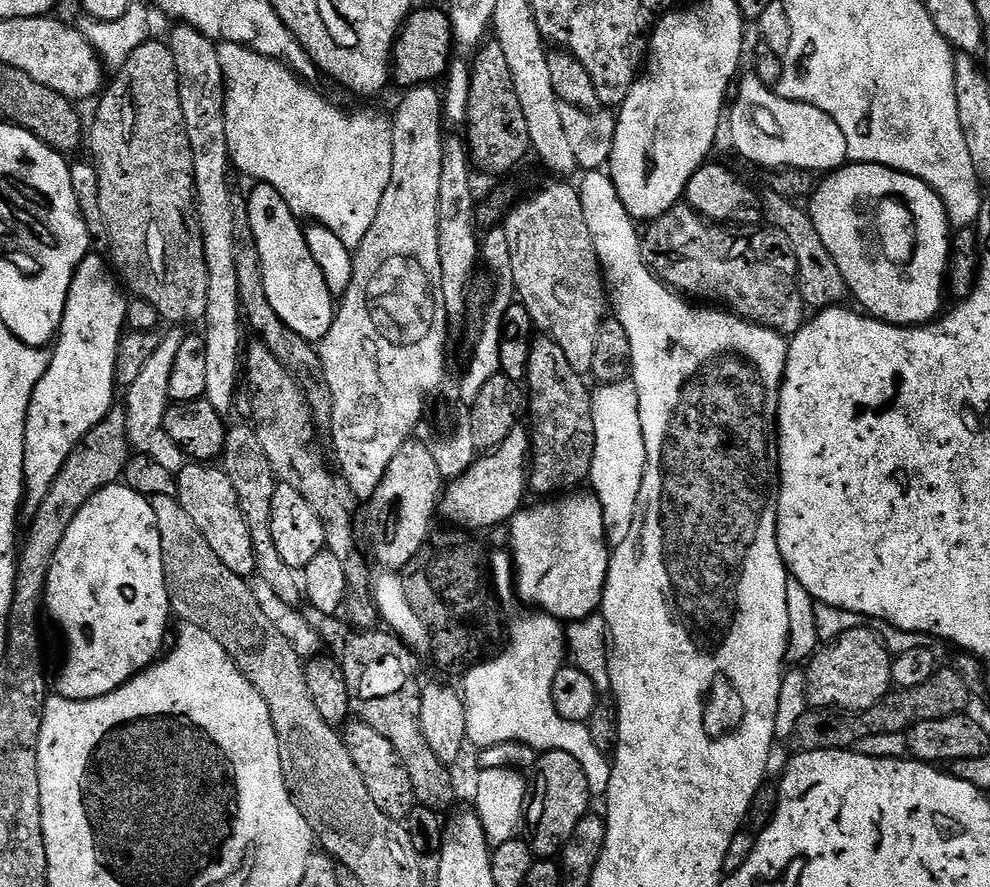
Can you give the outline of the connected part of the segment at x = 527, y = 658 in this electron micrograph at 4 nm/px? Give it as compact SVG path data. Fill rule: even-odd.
M520 610L508 624L508 649L501 656L477 662L473 668L463 673L464 709L466 710L466 734L468 744L477 749L485 749L504 743L522 743L526 747L536 749L537 753L565 752L570 758L575 758L578 766L586 770L588 785L593 797L604 798L608 795L610 778L612 777L612 760L598 746L594 746L594 738L590 738L587 724L566 722L562 714L554 706L554 678L558 670L565 667L569 655L568 632L565 625L539 610Z

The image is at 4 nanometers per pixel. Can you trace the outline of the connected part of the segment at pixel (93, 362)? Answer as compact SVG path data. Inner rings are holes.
M100 254L85 256L70 282L66 310L50 352L48 369L46 374L42 374L38 386L34 386L26 414L22 505L25 517L38 514L66 458L70 458L86 434L90 434L90 430L94 430L94 426L98 426L98 422L102 422L112 411L112 399L118 393L118 346L126 331L127 318L126 292L121 281L110 271L109 261Z

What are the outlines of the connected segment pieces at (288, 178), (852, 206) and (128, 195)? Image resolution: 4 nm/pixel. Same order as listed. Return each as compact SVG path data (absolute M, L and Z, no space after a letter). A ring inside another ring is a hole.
M221 43L219 49L231 167L249 176L252 182L274 186L297 218L334 230L347 248L356 249L362 238L366 238L366 230L374 226L378 206L382 206L382 194L386 194L386 186L390 186L390 170L394 166L391 119L372 112L356 112L351 116L331 104L322 93L315 92L308 85L311 83L297 76L288 65L240 44Z
M848 162L817 183L806 211L812 217L814 230L818 230L818 238L822 238L822 246L838 262L851 299L856 299L873 320L919 326L930 324L941 315L940 303L944 292L946 296L946 273L950 268L950 225L940 195L929 184L881 164Z
M149 38L145 44L138 46L138 50L134 50L134 54L130 54L130 58L126 58L124 65L121 68L115 69L113 76L116 77L113 80L111 77L110 83L103 89L102 95L99 97L98 103L100 105L96 108L96 117L92 120L92 128L90 124L90 131L86 136L86 144L92 147L90 160L98 170L98 198L100 199L102 214L106 218L106 226L108 227L110 260L118 273L119 279L126 285L129 293L152 303L158 309L161 321L168 323L169 320L172 326L184 326L180 324L192 324L195 320L197 322L203 321L204 315L207 312L208 295L210 294L210 274L206 270L206 250L202 242L200 219L196 217L194 158L190 150L190 138L186 134L186 126L182 118L182 98L178 94L178 74L174 66L174 54L163 39L156 39Z

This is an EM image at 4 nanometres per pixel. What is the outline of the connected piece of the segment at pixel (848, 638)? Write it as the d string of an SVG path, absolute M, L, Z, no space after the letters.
M861 626L848 628L840 639L821 647L806 668L809 705L816 710L843 710L855 714L880 703L893 687L894 659L889 645L881 637L880 640L867 626Z

